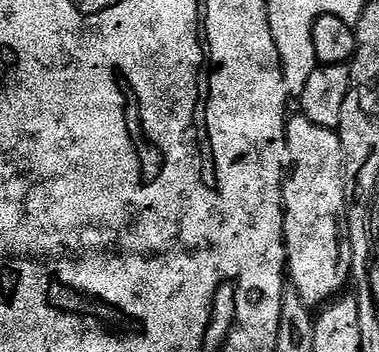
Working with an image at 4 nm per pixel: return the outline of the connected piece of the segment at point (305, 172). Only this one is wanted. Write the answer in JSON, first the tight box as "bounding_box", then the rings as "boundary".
{"bounding_box":[284,115,352,307],"boundary":[[[302,115],[293,116],[288,123],[288,159],[290,172],[284,183],[284,247],[288,251],[286,273],[291,288],[309,307],[323,307],[345,292],[352,276],[344,156],[339,132],[318,127],[318,123],[310,123],[310,119]]]}

